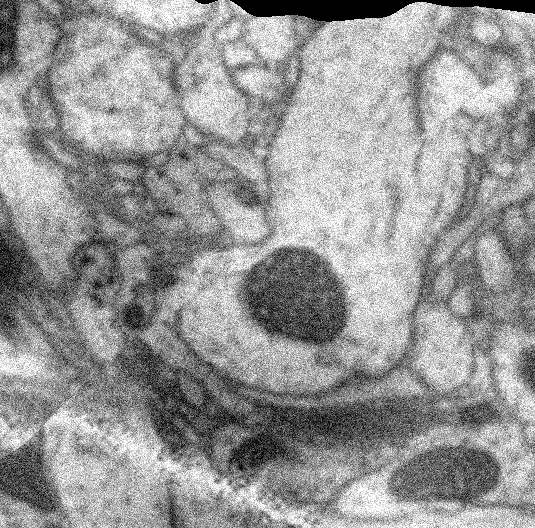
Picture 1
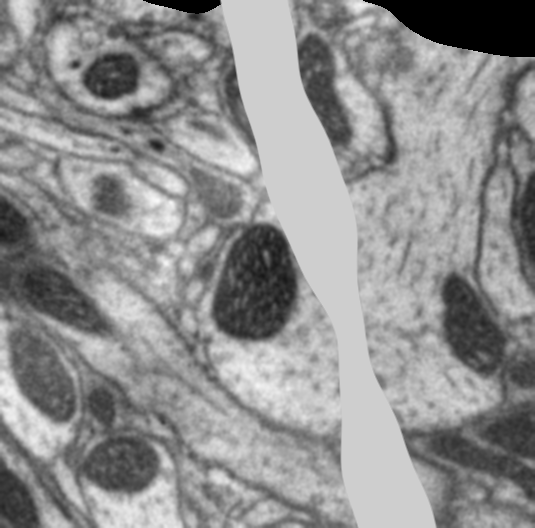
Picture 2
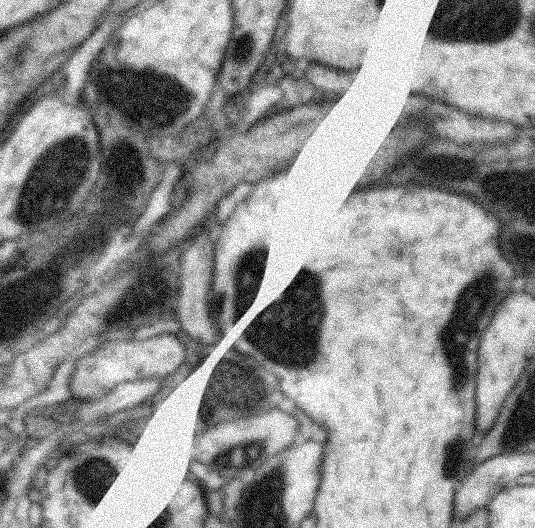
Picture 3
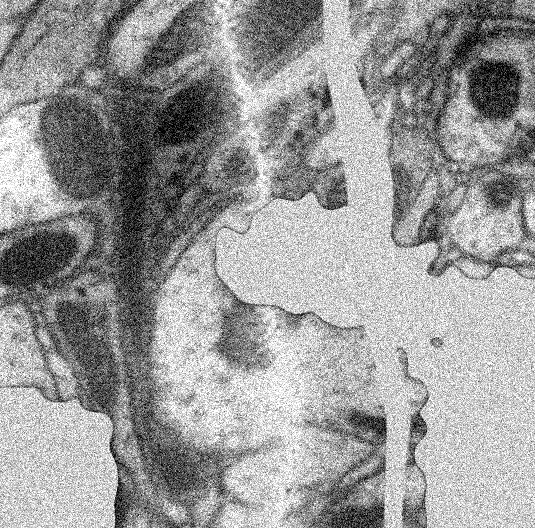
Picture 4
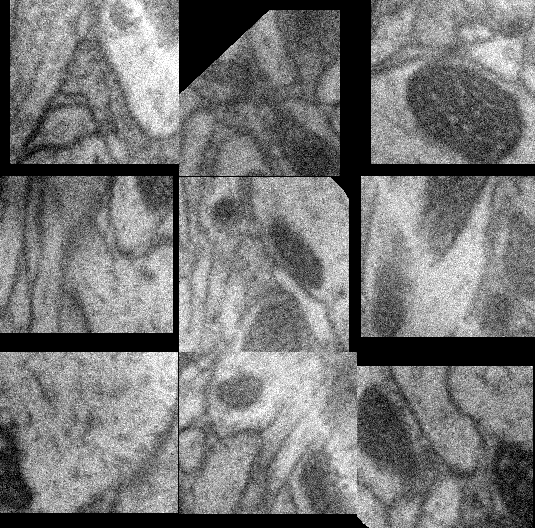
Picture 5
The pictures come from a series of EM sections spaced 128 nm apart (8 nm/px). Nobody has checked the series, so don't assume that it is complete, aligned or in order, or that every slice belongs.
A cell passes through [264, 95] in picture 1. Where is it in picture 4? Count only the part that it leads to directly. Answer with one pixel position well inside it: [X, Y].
[534, 211]

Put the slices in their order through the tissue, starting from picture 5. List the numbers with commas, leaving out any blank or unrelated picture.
5, 2, 3, 4, 1

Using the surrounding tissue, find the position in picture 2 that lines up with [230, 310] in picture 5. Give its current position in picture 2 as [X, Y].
[31, 220]

